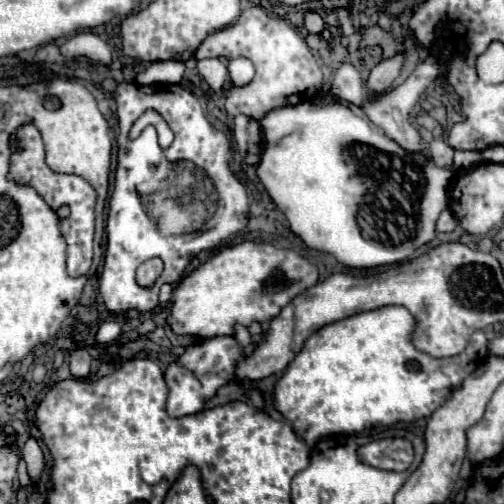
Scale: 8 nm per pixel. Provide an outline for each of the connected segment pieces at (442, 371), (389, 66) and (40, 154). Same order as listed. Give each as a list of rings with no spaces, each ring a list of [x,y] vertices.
[[[380,307],[362,311],[346,319],[334,321],[314,333],[286,367],[284,375],[274,385],[274,407],[292,423],[294,431],[314,447],[328,435],[354,435],[376,425],[392,425],[398,421],[416,421],[430,417],[446,399],[450,387],[458,387],[466,375],[476,371],[488,357],[488,339],[482,331],[476,331],[468,343],[468,349],[448,359],[436,359],[420,353],[410,343],[410,331],[414,317],[406,307]]]
[[[398,55],[394,59],[384,59],[382,63],[378,63],[370,75],[368,75],[368,81],[366,81],[366,87],[368,89],[376,89],[378,93],[384,93],[390,89],[392,81],[400,75],[400,69],[404,65],[404,57]]]
[[[26,123],[16,129],[16,133],[10,139],[10,147],[14,153],[10,155],[10,171],[8,179],[14,181],[16,185],[32,185],[36,193],[46,201],[46,205],[56,211],[62,205],[68,205],[72,209],[68,219],[60,221],[60,231],[66,241],[66,271],[70,277],[80,277],[86,275],[92,263],[92,239],[94,239],[94,203],[96,203],[96,193],[90,187],[88,181],[84,181],[78,175],[62,175],[54,173],[48,169],[44,161],[44,145],[40,131],[36,125]]]

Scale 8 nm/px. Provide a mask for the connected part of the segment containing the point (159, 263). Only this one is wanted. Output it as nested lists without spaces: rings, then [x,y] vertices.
[[[160,257],[148,259],[146,263],[142,263],[142,265],[138,267],[138,273],[136,273],[138,283],[140,283],[140,285],[152,285],[152,283],[160,277],[162,269],[164,269],[164,261],[162,261]]]

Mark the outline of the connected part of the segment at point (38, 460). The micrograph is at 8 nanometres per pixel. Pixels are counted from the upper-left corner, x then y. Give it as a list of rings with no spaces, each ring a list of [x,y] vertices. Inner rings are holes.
[[[30,437],[22,449],[22,455],[24,455],[24,461],[28,463],[28,473],[30,473],[30,479],[36,481],[42,473],[42,467],[44,467],[44,455],[38,447],[38,441],[34,437]]]

